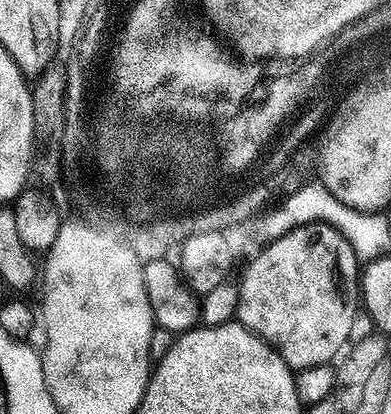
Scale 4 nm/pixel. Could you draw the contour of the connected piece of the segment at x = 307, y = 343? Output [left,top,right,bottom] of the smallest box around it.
[235,221,361,370]

